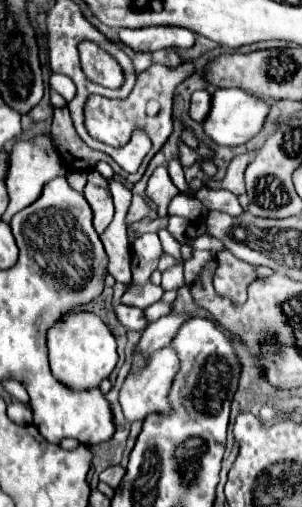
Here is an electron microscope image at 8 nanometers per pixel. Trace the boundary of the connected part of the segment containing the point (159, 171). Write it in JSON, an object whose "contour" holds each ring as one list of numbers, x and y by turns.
{"contour":[[156,168,152,172,152,176,148,180,148,188,146,188,146,198,156,204,156,212,158,212,159,218,166,217,168,204,178,192,180,190,172,184,166,168]]}

